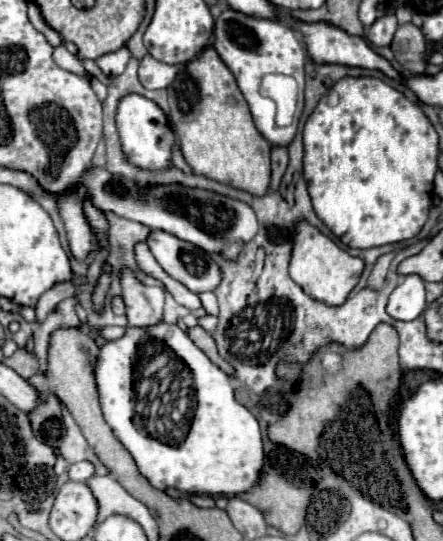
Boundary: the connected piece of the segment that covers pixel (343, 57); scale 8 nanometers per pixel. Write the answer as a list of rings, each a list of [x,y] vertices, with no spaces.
[[[294,22],[294,26],[304,34],[308,54],[316,62],[376,68],[376,70],[382,70],[386,76],[398,78],[396,70],[388,64],[388,60],[372,52],[366,40],[362,40],[360,36],[348,36],[346,32],[340,32],[340,28],[332,28],[328,24]]]

